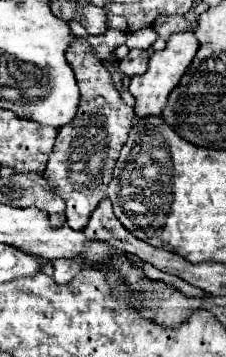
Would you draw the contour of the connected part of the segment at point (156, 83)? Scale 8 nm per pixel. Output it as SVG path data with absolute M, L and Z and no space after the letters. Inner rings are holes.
M193 29L185 31L185 33L173 33L165 45L165 49L155 51L151 61L149 61L149 69L143 75L131 77L129 83L129 91L135 97L135 113L139 117L147 117L147 115L159 115L165 105L167 105L167 97L169 93L179 85L181 77L185 75L185 69L191 65L195 53L199 49L199 41L195 39Z

